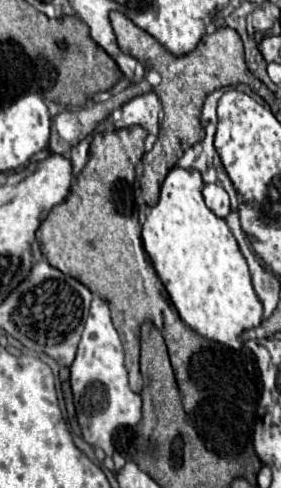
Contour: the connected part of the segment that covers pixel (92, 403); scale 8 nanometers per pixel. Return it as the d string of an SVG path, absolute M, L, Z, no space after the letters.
M94 297L82 341L78 345L76 359L70 367L70 383L74 393L74 405L78 413L78 425L86 443L102 447L108 457L112 457L112 431L122 425L136 425L142 419L142 401L128 385L128 371L124 367L124 349L120 337L110 321L110 309L100 299Z

